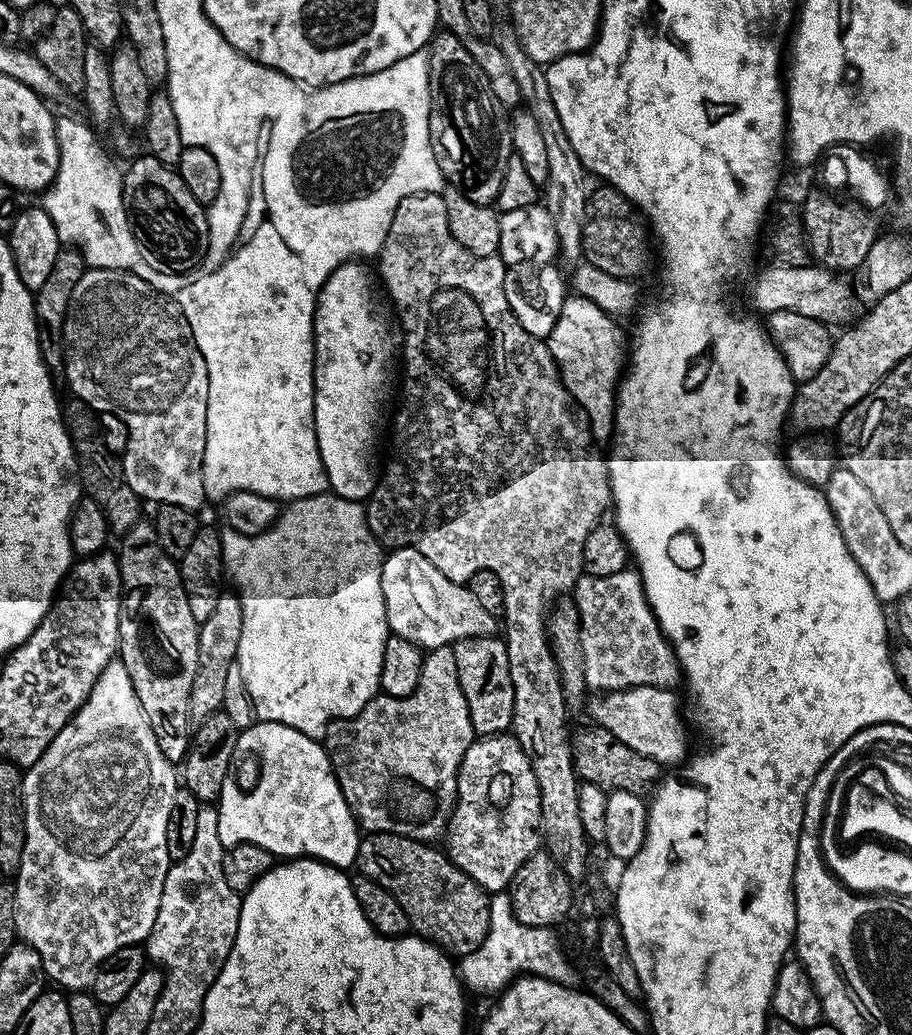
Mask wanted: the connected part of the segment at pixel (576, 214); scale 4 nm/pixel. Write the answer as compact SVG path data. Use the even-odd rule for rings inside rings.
M511 31L499 33L498 43L502 54L510 62L510 70L514 70L514 78L518 78L518 86L522 90L522 101L535 116L535 121L542 130L542 142L546 142L546 155L550 166L548 181L542 186L542 203L548 209L550 218L554 222L554 234L558 234L560 250L559 259L565 260L569 266L581 263L582 234L584 233L584 219L588 216L588 198L590 195L590 173L584 167L582 158L574 151L570 137L562 127L562 118L558 118L558 110L554 110L554 98L548 89L544 77L544 68L535 64L526 54L519 40Z

